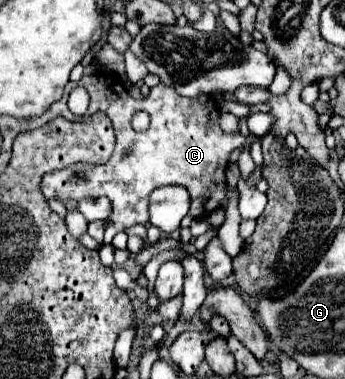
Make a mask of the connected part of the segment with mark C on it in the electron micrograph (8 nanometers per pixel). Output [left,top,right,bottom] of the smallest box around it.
[41,73,245,245]

